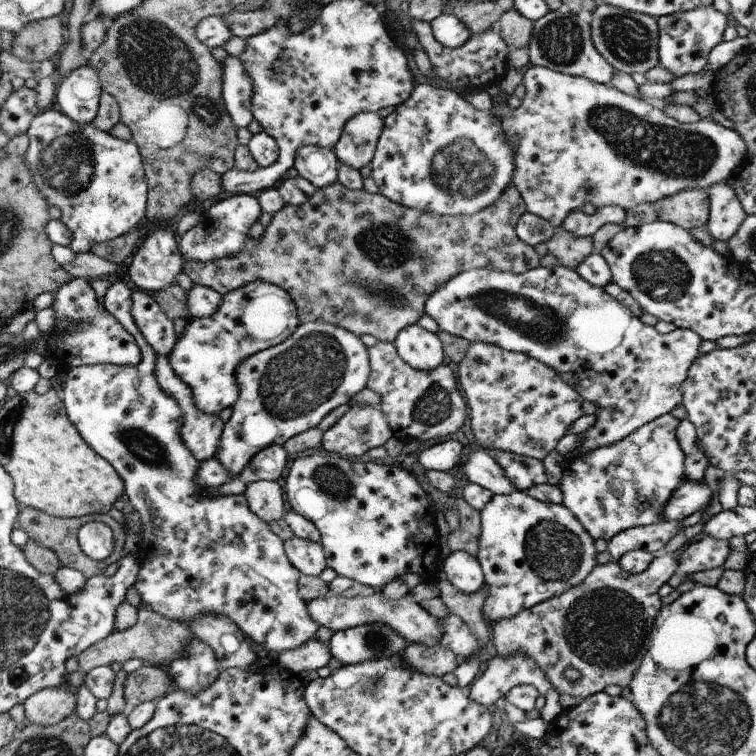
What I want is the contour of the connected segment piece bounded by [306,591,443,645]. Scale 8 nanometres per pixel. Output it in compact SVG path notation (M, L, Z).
M378 591L370 596L355 597L343 597L328 592L311 601L307 601L306 610L309 617L316 624L326 626L334 633L339 630L357 627L358 625L378 623L389 626L410 644L436 644L443 635L441 620L436 616L430 615L418 601L410 598L388 600Z

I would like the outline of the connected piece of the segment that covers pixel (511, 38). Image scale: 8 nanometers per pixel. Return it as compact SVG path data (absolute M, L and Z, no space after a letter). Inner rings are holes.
M513 8L509 12L502 13L496 30L510 50L515 50L529 46L533 22Z

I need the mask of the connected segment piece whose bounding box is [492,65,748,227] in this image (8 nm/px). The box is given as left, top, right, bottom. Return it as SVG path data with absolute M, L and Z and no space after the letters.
M528 65L523 69L523 84L526 88L526 96L517 109L511 109L512 112L498 110L498 108L496 110L492 108L492 110L497 114L497 117L501 118L503 129L515 146L515 173L512 185L516 187L525 202L527 212L548 220L553 227L560 227L568 213L580 211L586 202L593 204L596 209L601 206L616 205L627 211L642 203L655 203L657 200L672 196L681 190L693 188L707 190L713 184L727 181L733 170L748 155L747 146L742 137L733 129L719 125L711 117L702 118L695 123L681 123L668 116L657 104L629 93L623 93L611 84L597 83L586 77L564 74L538 65Z

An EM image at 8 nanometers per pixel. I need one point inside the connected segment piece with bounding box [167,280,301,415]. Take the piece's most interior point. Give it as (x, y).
(260, 315)

